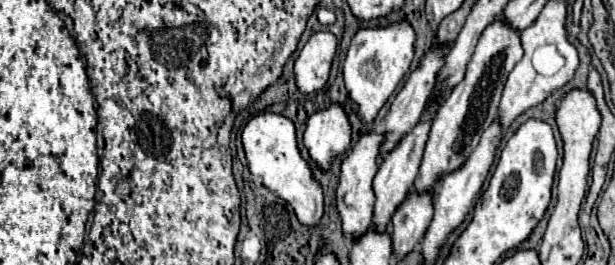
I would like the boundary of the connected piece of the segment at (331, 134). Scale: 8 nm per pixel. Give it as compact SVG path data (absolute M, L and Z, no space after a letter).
M332 102L308 118L304 144L310 156L328 168L330 160L350 146L350 120L344 104Z

